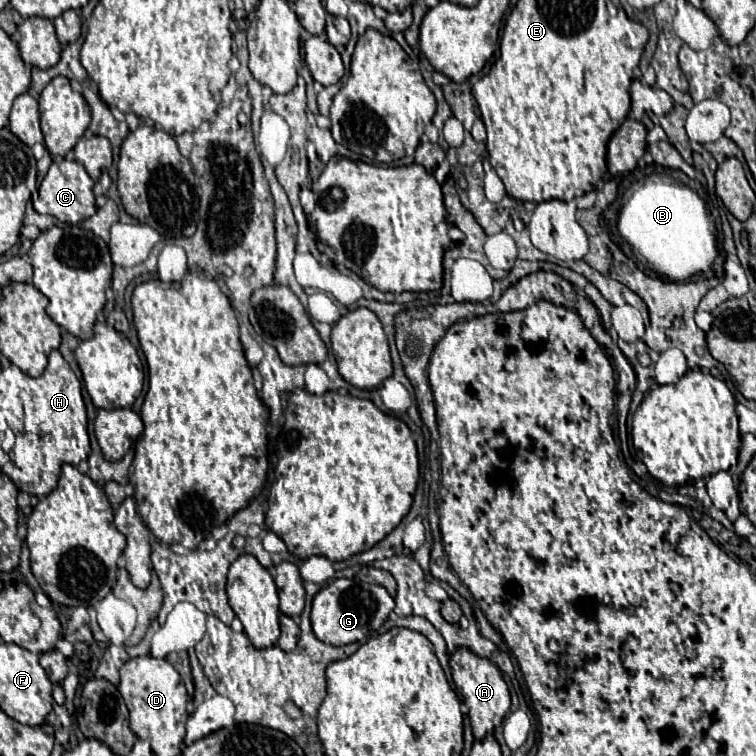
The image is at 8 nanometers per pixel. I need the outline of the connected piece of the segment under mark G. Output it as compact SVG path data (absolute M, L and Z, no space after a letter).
M338 578L324 586L312 600L312 630L314 636L330 646L344 646L350 642L364 642L370 638L394 610L394 598L376 584L362 582L358 578Z

